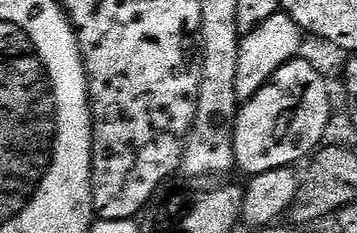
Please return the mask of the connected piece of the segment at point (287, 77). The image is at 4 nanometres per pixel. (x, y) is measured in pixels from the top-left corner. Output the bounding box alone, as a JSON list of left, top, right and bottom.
[233,57,332,177]

